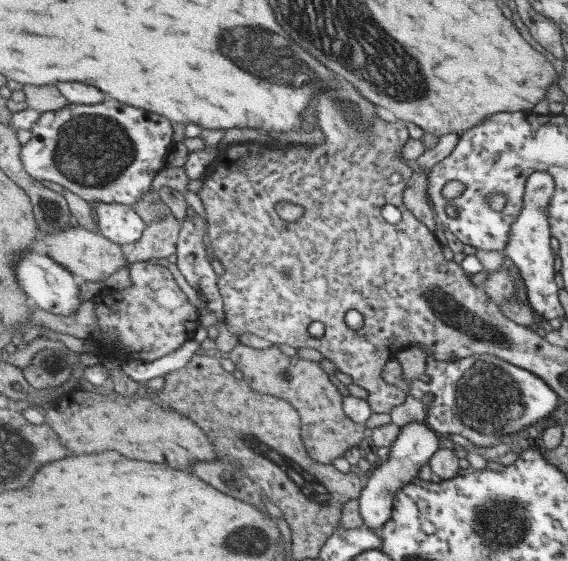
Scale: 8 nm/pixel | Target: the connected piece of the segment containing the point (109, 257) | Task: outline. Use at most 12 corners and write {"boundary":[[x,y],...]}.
{"boundary":[[75,224],[39,232],[48,256],[88,282],[128,264],[120,244]]}

